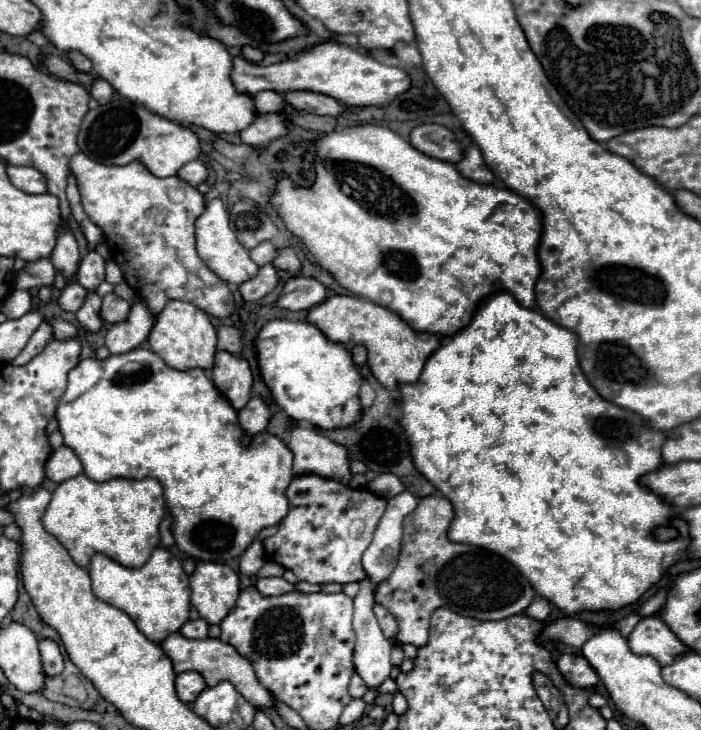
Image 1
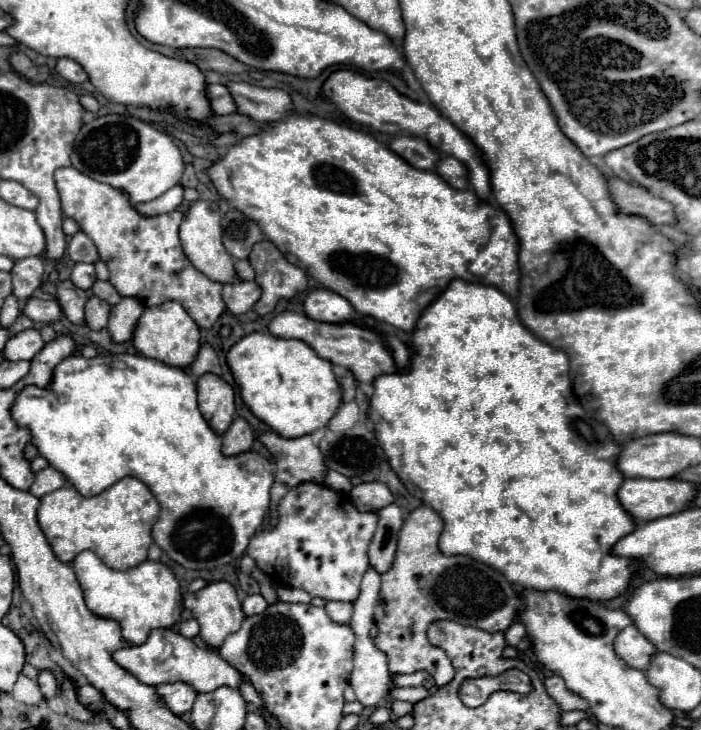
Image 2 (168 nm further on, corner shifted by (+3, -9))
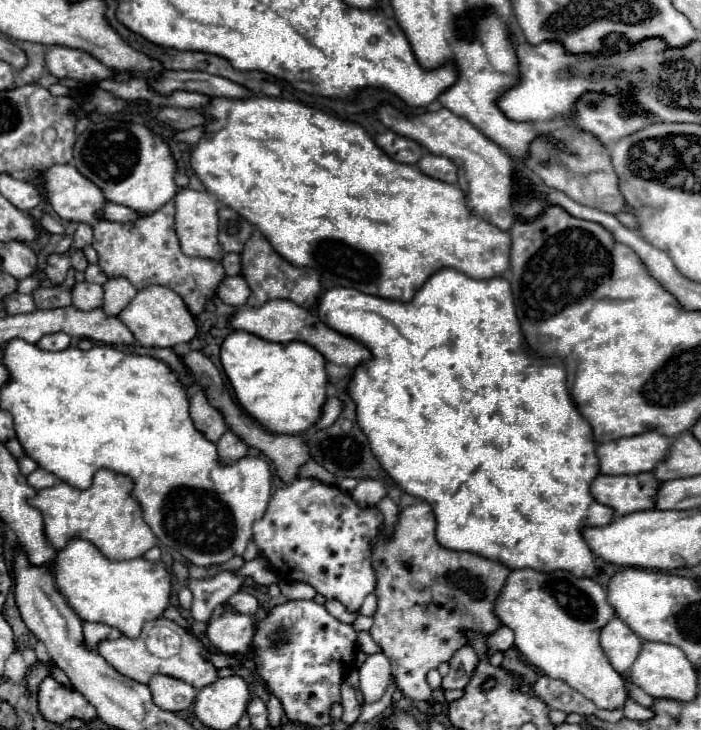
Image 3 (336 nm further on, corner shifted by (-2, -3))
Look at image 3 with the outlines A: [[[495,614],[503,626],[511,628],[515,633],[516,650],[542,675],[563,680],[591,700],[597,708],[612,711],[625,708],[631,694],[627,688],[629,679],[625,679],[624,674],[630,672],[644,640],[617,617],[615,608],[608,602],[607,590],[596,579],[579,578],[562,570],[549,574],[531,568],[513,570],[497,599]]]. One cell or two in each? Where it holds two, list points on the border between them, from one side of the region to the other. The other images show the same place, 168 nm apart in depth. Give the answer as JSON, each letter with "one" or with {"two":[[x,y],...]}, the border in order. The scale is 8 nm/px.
{"A":{"two":[[616,617],[600,631],[599,643],[608,661],[623,674]]}}

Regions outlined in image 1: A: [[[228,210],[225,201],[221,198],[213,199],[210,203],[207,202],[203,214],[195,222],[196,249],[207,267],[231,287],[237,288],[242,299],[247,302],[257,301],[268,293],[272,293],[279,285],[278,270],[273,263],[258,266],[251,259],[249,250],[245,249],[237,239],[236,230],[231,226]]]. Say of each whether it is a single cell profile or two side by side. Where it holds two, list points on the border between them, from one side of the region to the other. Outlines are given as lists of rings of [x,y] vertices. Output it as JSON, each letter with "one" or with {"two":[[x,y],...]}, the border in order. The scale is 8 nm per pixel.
{"A":{"two":[[260,266],[255,276],[235,287]]}}

